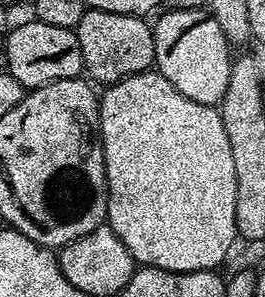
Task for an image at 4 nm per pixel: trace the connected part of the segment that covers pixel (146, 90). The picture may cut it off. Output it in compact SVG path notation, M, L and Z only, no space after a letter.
M159 71L139 72L130 78L109 84L99 97L100 102L100 141L104 144L104 173L108 179L108 219L107 227L122 238L126 250L135 258L137 265L145 268L161 268L171 272L207 272L219 269L219 264L228 256L232 243L237 243L236 219L236 179L234 178L234 154L230 154L230 138L222 126L219 111L211 104L199 104L186 94L182 94Z

